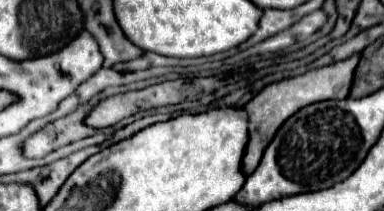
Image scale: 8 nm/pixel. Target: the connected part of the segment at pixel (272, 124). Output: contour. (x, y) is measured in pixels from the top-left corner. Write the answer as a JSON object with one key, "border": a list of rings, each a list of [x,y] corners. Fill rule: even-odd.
{"border":[[[355,53],[355,55],[351,55],[343,61],[311,69],[311,71],[297,75],[297,77],[291,77],[291,79],[271,83],[261,93],[257,93],[243,107],[243,111],[249,119],[249,145],[247,145],[247,151],[245,151],[245,157],[243,157],[243,173],[249,175],[257,169],[261,155],[263,155],[265,147],[271,143],[277,129],[283,125],[283,121],[287,121],[301,107],[317,103],[317,101],[327,101],[327,99],[345,99],[351,91],[351,83],[353,83],[353,75],[355,75],[355,67],[357,67],[359,59],[361,59],[361,53]]]}

